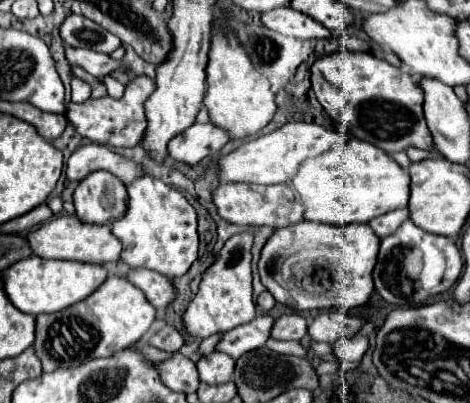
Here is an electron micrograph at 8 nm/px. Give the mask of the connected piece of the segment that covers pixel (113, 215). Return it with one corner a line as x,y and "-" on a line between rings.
94,171
82,179
74,191
76,215
82,223
112,225
128,211
128,191
118,177
106,171

